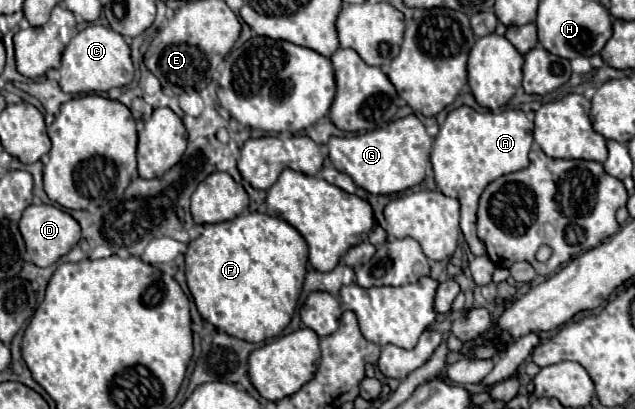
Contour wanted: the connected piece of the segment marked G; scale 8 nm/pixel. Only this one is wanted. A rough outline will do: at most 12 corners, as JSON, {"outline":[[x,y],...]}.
{"outline":[[416,115],[332,137],[328,157],[372,195],[424,179],[432,137]]}

